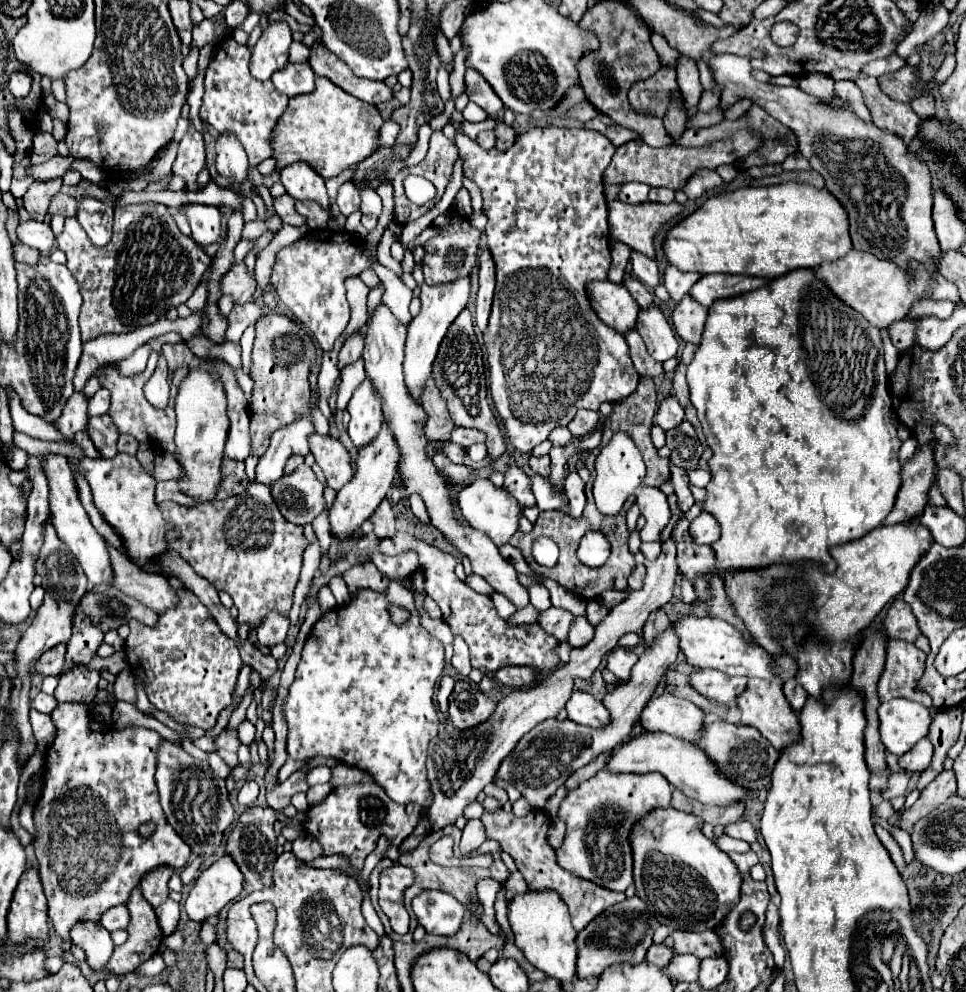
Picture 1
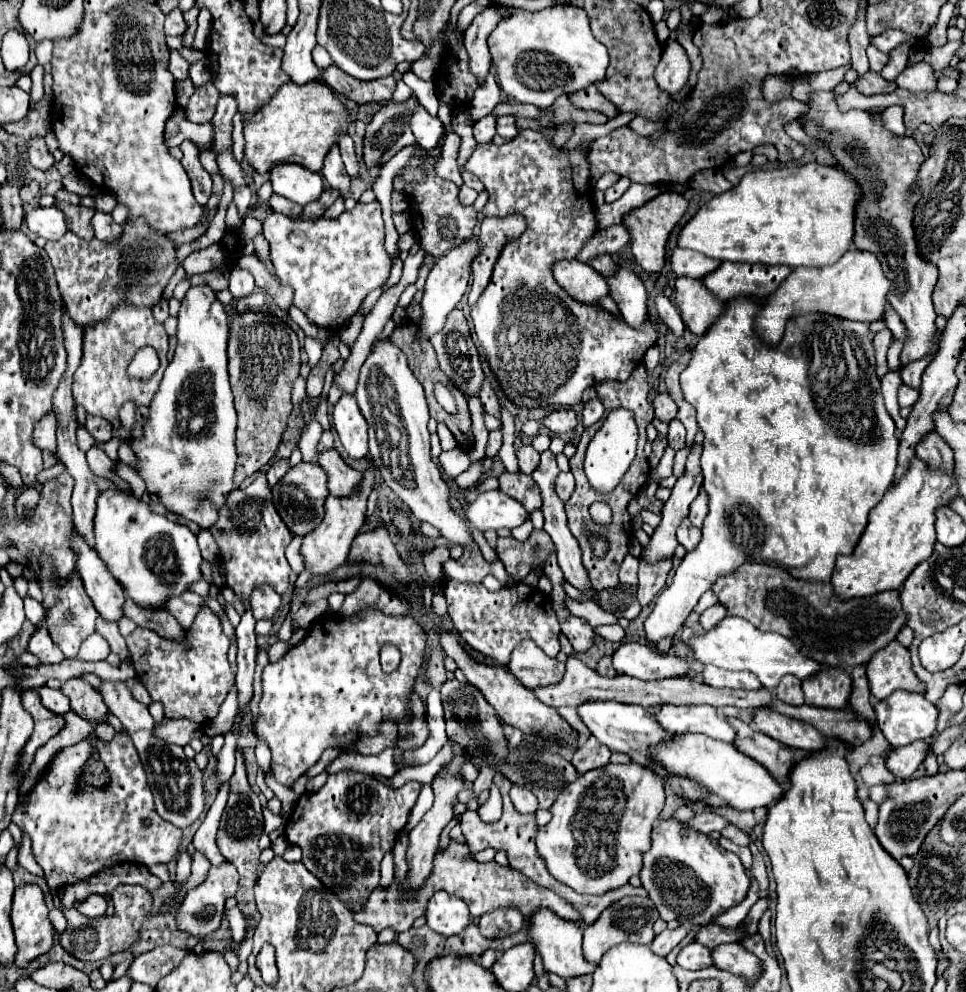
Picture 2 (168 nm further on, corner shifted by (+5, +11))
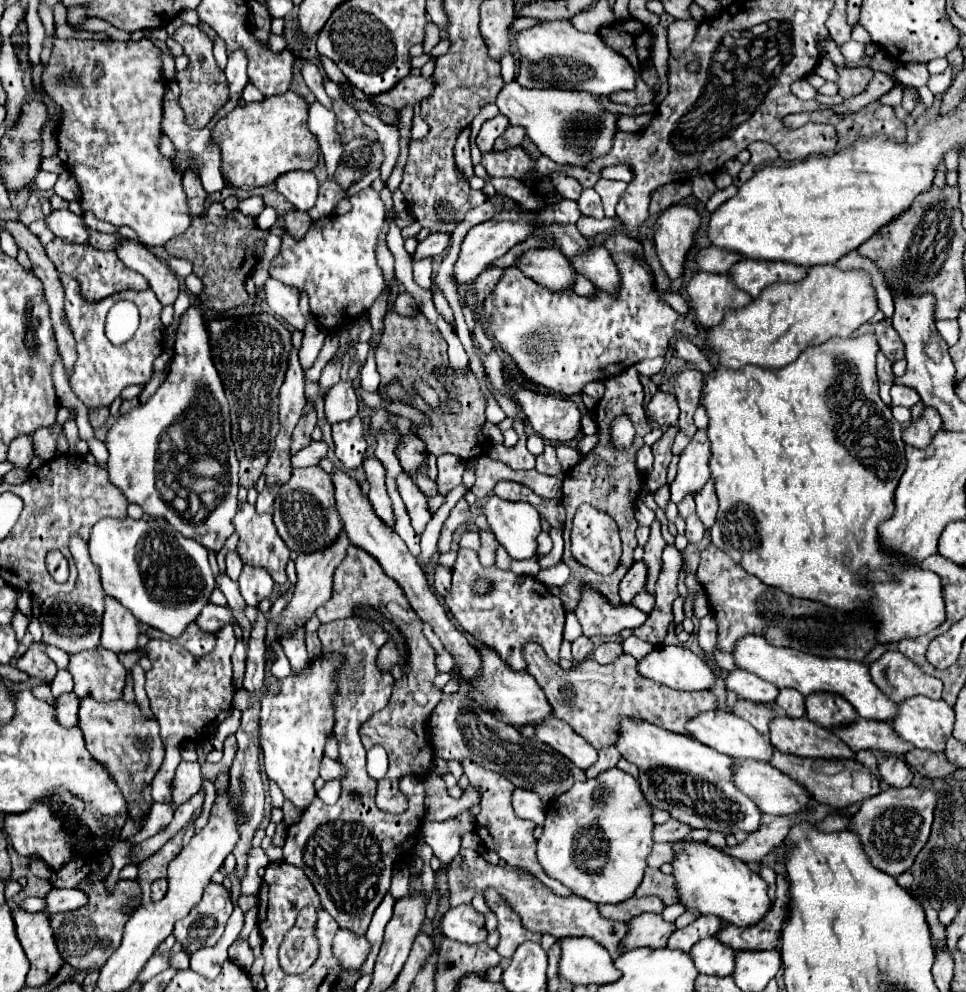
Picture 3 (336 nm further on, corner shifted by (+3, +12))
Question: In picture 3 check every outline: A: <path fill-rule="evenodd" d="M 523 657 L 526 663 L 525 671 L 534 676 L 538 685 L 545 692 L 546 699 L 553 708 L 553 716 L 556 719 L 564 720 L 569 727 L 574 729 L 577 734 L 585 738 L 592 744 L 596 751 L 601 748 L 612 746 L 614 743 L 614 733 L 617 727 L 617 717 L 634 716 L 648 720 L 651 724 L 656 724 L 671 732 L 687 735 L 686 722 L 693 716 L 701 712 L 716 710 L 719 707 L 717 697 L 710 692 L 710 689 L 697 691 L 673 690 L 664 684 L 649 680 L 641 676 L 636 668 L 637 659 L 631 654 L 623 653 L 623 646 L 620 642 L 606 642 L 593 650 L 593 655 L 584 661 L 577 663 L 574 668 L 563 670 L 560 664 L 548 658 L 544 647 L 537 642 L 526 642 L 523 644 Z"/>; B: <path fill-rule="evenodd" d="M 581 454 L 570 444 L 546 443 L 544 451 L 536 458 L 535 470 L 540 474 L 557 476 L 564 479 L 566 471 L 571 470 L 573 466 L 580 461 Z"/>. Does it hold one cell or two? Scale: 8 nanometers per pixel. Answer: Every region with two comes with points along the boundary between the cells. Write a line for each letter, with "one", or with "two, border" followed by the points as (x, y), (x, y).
A: two, border (623, 653), (612, 662), (605, 664), (600, 664), (592, 656)
B: two, border (555, 444), (556, 458), (565, 471)

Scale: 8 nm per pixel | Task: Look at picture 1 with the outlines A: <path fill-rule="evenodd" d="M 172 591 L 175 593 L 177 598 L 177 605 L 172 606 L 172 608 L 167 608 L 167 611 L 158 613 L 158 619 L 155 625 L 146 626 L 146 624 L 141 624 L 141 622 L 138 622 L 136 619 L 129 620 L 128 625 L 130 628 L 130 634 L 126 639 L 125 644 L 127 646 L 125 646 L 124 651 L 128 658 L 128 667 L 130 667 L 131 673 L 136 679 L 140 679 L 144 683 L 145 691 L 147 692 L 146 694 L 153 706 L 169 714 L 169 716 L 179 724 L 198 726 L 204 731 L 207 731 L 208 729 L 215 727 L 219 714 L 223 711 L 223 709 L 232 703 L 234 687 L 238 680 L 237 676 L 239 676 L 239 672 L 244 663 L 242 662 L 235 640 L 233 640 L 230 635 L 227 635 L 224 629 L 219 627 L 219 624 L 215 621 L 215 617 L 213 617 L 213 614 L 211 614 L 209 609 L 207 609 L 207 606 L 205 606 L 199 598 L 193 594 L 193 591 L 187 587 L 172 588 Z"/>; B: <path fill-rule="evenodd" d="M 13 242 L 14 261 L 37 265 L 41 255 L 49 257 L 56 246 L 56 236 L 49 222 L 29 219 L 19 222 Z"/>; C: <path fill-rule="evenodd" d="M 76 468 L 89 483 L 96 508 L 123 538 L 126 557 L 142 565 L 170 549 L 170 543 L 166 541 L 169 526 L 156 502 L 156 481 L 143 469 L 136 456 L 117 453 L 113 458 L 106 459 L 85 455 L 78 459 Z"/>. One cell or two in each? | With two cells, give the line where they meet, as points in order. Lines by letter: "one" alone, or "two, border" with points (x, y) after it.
A: one
B: two, border (15, 240), (17, 239), (23, 244), (33, 247), (42, 254)
C: one

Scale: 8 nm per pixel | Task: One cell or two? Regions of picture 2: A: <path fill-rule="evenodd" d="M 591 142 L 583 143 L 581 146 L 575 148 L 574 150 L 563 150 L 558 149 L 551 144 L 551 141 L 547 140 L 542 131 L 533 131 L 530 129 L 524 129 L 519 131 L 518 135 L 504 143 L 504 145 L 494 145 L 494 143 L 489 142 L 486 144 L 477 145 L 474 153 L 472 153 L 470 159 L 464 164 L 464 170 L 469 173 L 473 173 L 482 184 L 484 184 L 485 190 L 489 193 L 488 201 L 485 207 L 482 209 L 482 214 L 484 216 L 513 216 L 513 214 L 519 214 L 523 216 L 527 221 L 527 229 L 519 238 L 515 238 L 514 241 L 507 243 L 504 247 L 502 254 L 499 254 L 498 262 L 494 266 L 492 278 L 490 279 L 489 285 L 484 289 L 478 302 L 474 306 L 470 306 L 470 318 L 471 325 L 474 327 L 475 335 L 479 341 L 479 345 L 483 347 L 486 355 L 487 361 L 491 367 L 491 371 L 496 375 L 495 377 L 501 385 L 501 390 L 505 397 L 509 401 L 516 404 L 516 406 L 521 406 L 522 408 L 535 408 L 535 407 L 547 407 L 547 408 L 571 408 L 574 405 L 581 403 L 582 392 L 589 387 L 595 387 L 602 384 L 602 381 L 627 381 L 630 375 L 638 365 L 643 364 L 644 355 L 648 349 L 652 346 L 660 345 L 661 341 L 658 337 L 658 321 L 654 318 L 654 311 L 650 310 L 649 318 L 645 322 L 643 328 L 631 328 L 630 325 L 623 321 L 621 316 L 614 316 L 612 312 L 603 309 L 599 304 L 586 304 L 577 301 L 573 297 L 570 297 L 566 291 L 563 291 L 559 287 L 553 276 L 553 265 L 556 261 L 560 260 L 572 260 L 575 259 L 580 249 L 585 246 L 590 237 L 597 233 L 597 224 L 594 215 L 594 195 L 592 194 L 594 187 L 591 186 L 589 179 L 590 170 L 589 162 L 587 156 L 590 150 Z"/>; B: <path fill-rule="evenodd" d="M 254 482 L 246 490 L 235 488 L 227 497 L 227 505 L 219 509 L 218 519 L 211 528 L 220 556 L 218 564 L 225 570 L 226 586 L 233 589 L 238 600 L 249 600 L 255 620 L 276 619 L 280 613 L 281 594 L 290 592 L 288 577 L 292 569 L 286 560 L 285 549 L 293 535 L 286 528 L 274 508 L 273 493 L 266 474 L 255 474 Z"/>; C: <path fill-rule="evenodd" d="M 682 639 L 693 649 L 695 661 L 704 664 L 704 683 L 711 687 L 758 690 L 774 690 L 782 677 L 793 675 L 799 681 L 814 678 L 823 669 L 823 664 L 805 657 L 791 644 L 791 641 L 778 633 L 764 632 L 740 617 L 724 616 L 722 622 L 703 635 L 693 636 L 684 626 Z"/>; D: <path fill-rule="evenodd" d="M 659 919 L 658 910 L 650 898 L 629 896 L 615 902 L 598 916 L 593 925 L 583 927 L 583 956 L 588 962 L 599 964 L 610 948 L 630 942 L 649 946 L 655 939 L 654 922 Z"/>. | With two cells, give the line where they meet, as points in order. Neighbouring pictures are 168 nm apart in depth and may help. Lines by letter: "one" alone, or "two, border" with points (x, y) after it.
A: one
B: two, border (280, 594), (268, 583), (261, 583), (250, 592), (249, 600)
C: two, border (705, 666), (714, 664), (727, 670), (748, 670), (763, 687)
D: one

